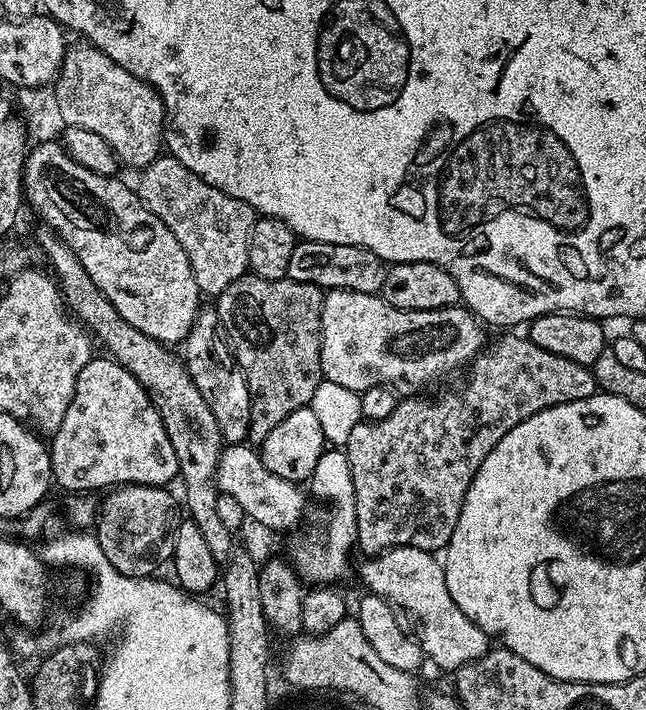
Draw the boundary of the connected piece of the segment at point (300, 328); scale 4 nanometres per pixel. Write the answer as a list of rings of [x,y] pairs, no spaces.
[[[245,274],[238,277],[215,301],[223,323],[230,322],[232,316],[232,300],[234,294],[248,294],[262,304],[266,318],[270,320],[274,332],[278,334],[276,346],[272,350],[288,350],[288,356],[268,356],[258,354],[252,360],[252,368],[244,372],[248,379],[248,389],[252,405],[250,406],[250,426],[248,440],[253,445],[263,444],[266,434],[282,422],[294,410],[311,405],[314,390],[318,390],[320,375],[320,315],[324,309],[324,292],[318,286],[306,282],[294,282],[287,278],[282,280],[267,280],[261,276]]]

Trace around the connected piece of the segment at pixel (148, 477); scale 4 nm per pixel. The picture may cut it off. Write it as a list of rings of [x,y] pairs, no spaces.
[[[94,358],[90,362],[86,362],[86,366],[82,366],[82,374],[78,376],[78,382],[74,386],[74,398],[70,398],[70,406],[66,410],[66,418],[62,418],[62,426],[58,426],[58,430],[51,437],[50,451],[52,454],[52,479],[55,487],[65,488],[68,494],[88,494],[92,488],[100,488],[100,490],[110,490],[110,482],[115,482],[117,486],[121,484],[132,484],[132,476],[142,476],[142,484],[155,484],[157,486],[171,485],[171,480],[177,479],[178,473],[174,471],[174,462],[178,462],[178,454],[175,450],[170,450],[170,446],[166,446],[166,430],[162,430],[162,418],[158,414],[158,410],[153,406],[152,400],[148,397],[148,391],[138,382],[138,378],[134,378],[134,374],[130,374],[121,364],[116,363],[111,358]]]

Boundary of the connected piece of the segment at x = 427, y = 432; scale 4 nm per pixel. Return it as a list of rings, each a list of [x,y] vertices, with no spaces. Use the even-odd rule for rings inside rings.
[[[512,334],[501,335],[504,337],[501,340],[494,341],[493,344],[491,341],[479,356],[472,359],[472,363],[466,369],[468,381],[461,386],[460,396],[456,392],[448,392],[445,396],[436,396],[432,401],[428,401],[419,400],[421,398],[419,395],[412,394],[397,403],[394,414],[389,414],[381,420],[358,423],[354,426],[354,430],[350,430],[346,451],[348,461],[350,462],[350,474],[354,478],[356,543],[359,551],[364,551],[363,555],[365,557],[376,556],[398,547],[416,547],[418,550],[433,554],[447,548],[450,538],[454,534],[454,526],[458,526],[458,514],[462,514],[462,502],[466,498],[466,490],[470,486],[478,466],[482,466],[486,454],[490,454],[490,450],[494,450],[494,446],[498,446],[498,442],[502,442],[505,434],[510,430],[514,430],[514,426],[518,426],[526,418],[530,418],[547,408],[553,408],[556,404],[578,402],[582,398],[590,398],[597,395],[596,379],[589,365],[570,362],[570,358],[562,358],[558,354],[550,354],[550,350],[542,350],[542,346],[538,346],[533,340],[527,339],[523,335],[520,335],[521,337],[508,335]]]

